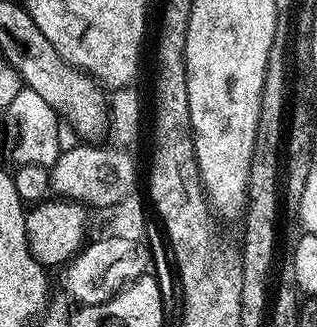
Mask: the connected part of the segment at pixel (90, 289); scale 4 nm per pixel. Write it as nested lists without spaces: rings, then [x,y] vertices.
[[[110,234],[104,236],[95,242],[90,241],[62,269],[64,290],[83,306],[110,300],[114,293],[148,271],[149,254],[142,241],[117,238]]]

